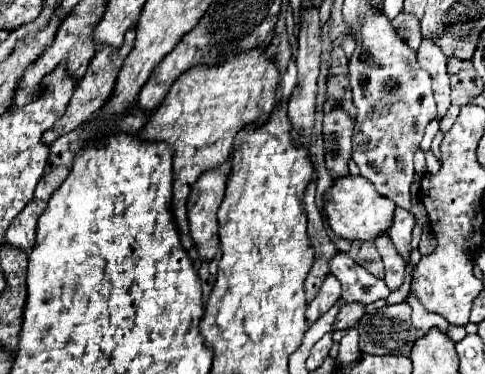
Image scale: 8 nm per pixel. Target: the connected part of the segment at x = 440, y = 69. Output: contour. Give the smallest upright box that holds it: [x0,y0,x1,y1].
[417,40,451,120]

